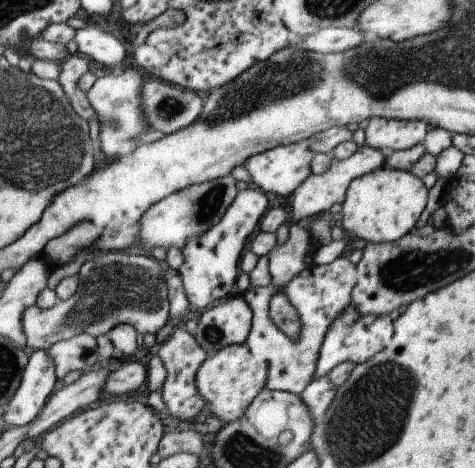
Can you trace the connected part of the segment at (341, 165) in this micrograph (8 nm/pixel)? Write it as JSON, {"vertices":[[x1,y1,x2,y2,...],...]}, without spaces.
{"vertices":[[362,145,358,147,357,152,345,160,337,160,332,156,331,166,327,168,325,174,309,175,309,178,302,182,293,192,291,192,291,208,293,214,300,217,315,216,321,212,327,212,333,204,342,204,345,200,347,189,355,178,373,172,377,168,382,168,387,160,389,152,371,148,371,146]]}

